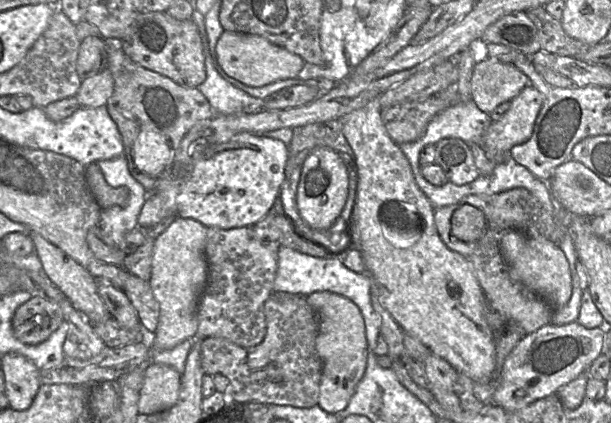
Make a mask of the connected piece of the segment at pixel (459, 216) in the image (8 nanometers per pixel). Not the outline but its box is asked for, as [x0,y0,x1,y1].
[451,205,485,242]

